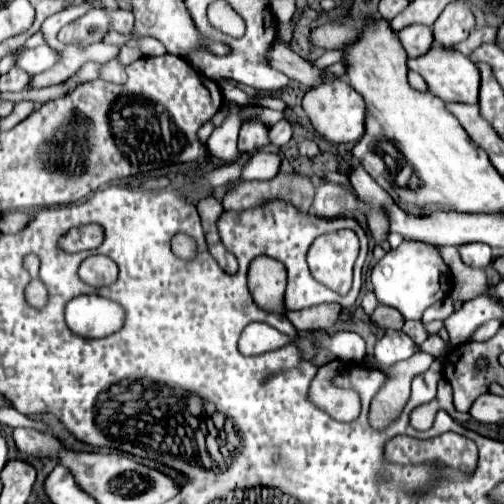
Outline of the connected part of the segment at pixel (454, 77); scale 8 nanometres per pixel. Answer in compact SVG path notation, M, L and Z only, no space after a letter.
M435 44L427 54L419 58L409 58L407 60L409 70L418 72L423 76L423 80L429 84L429 92L439 96L441 100L451 100L451 102L469 102L477 104L477 94L479 94L479 70L471 62L469 56L455 52L453 48L445 48Z

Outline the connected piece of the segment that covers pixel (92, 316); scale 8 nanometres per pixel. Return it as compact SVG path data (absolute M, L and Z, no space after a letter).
M77 296L65 306L67 326L83 338L105 338L123 326L123 308L107 298Z

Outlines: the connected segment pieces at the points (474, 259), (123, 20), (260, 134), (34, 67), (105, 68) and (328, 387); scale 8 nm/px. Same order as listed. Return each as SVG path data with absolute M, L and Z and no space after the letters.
M479 242L459 246L459 254L461 254L463 262L471 268L487 268L493 262L491 248L487 244L479 244Z
M105 10L111 18L111 30L121 34L131 34L131 12L125 10Z
M259 122L251 124L251 128L243 128L243 144L239 144L239 152L253 152L269 144L267 128Z
M37 46L37 48L31 48L31 50L25 50L17 64L27 70L31 76L39 74L39 72L45 72L49 68L53 68L57 62L61 60L61 52L49 48L49 46Z
M109 60L109 62L101 64L99 74L101 74L101 78L105 78L109 82L123 82L125 80L125 70L117 60Z
M339 360L321 366L319 372L317 372L317 376L315 376L315 380L313 380L313 384L311 384L309 398L319 408L323 408L325 412L329 412L335 420L351 422L361 412L361 404L359 404L357 392L343 390L343 388L337 388L337 386L331 384L331 378L337 376L343 366L345 364L339 362Z

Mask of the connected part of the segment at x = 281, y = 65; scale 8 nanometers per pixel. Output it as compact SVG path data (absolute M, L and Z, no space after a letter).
M275 42L271 46L271 50L267 52L267 60L273 68L285 72L289 78L297 78L297 82L305 84L307 88L331 82L333 78L327 76L327 70L317 68L313 62L301 58L299 54L295 54L289 46Z

